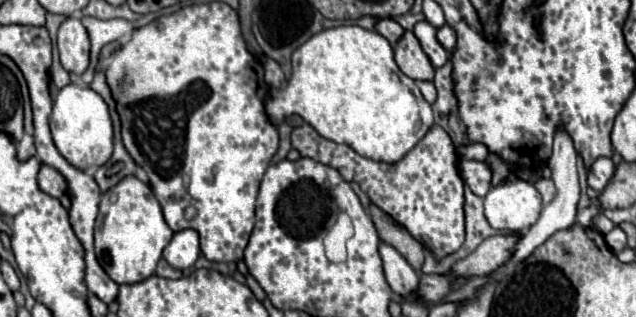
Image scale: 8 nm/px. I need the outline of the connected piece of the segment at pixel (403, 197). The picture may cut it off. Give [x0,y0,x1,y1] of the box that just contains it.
[292,123,464,259]

